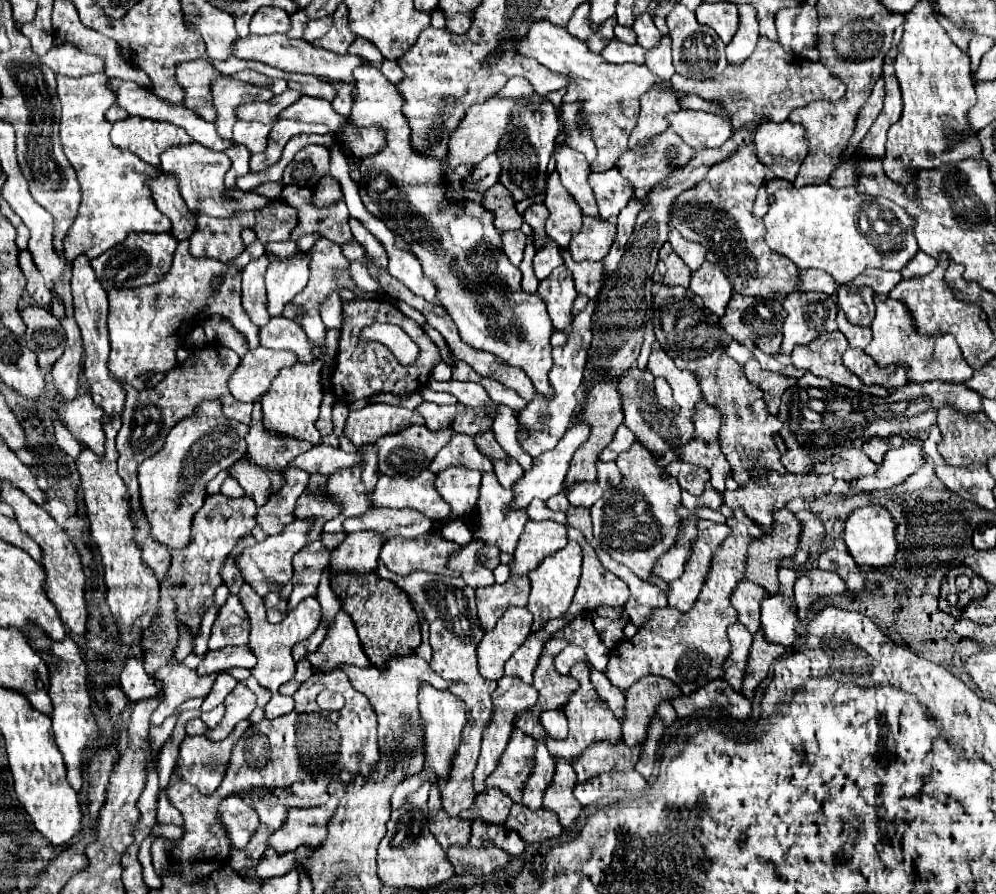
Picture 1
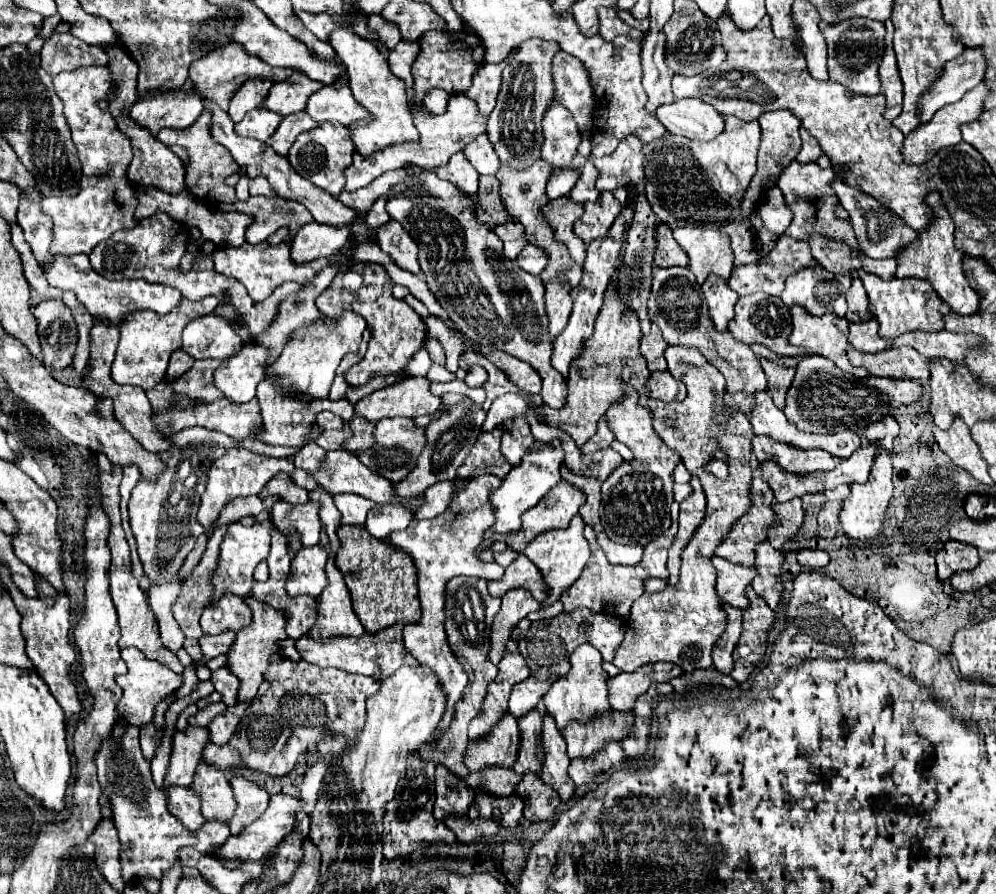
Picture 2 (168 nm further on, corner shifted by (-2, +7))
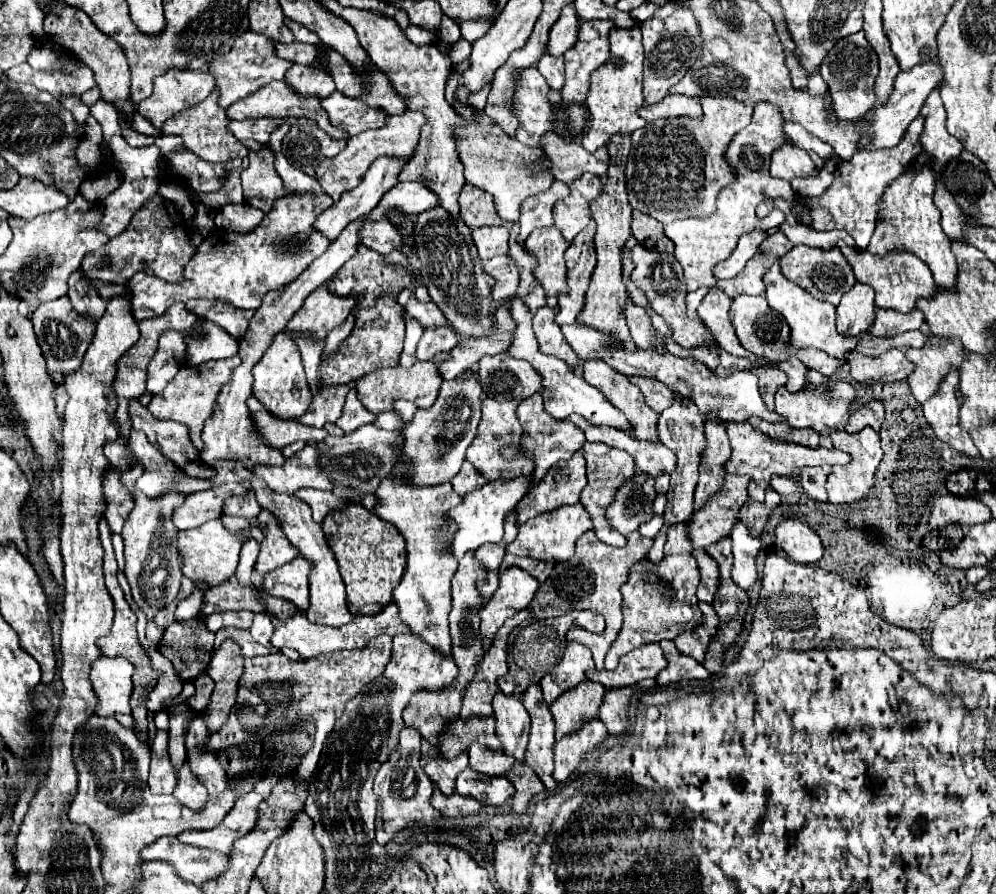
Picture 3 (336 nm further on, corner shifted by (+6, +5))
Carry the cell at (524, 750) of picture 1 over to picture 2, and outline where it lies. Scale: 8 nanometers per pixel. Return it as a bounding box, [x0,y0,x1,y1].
[466,712,520,770]

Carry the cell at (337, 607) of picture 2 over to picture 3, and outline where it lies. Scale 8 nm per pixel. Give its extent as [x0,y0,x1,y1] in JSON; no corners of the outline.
[250,478,354,626]

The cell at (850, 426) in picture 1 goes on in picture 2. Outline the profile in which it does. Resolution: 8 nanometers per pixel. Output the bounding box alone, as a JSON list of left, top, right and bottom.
[784,356,922,434]

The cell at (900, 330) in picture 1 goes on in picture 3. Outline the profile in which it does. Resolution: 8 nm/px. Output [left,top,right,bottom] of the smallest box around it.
[838,246,938,314]

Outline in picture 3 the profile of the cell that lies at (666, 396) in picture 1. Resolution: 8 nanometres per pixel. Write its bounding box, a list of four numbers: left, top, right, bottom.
[630,378,674,412]

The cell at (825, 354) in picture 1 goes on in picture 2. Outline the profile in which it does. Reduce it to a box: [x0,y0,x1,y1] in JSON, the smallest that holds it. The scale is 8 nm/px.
[790,306,852,372]

